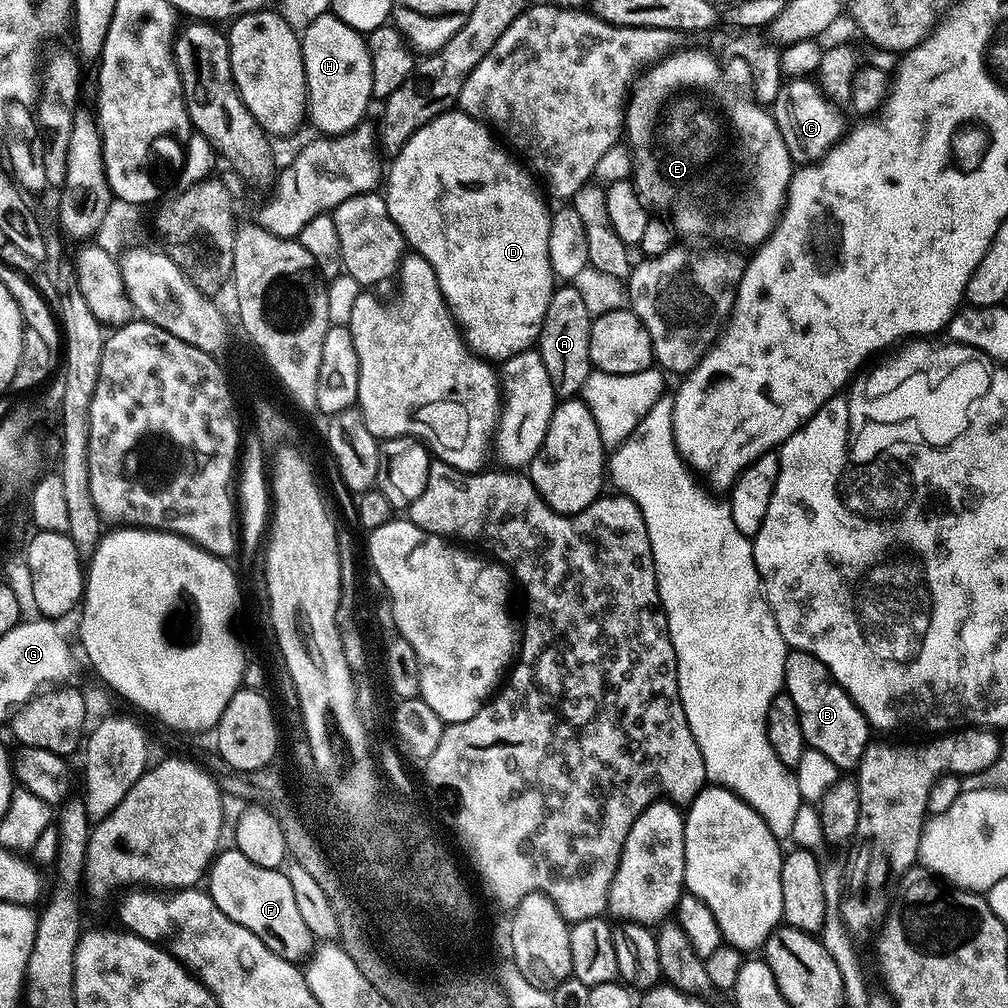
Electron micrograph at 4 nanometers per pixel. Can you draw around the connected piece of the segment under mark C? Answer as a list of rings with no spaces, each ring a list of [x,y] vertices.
[[[792,78],[781,87],[777,98],[770,105],[772,117],[786,142],[786,150],[800,162],[823,159],[845,135],[841,105],[828,98],[819,83],[812,78]]]

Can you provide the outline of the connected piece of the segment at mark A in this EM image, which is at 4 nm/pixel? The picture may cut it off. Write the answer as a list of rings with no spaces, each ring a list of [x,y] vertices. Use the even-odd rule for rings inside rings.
[[[564,284],[560,287],[553,291],[546,314],[543,315],[542,330],[536,343],[536,350],[546,365],[546,372],[556,397],[561,400],[577,397],[592,371],[589,336],[593,317],[572,284]]]

